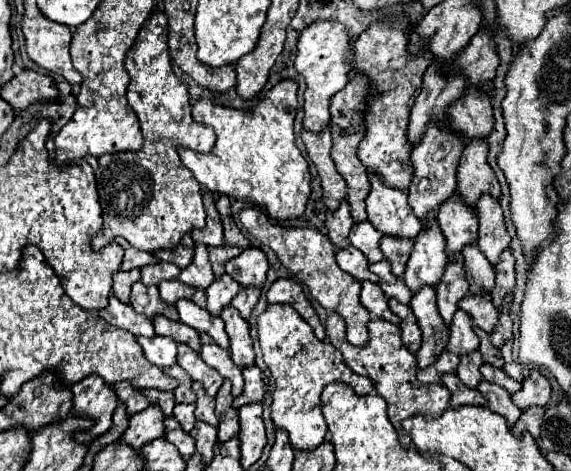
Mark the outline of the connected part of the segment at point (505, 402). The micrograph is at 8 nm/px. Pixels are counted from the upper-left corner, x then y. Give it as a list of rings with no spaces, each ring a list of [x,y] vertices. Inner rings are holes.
[[[481,381],[477,389],[487,399],[489,409],[495,411],[495,413],[499,413],[499,415],[503,415],[507,419],[509,427],[513,427],[517,423],[521,411],[519,411],[519,407],[515,407],[515,403],[511,403],[511,395],[507,391],[503,391],[503,387],[491,385],[487,381]]]

